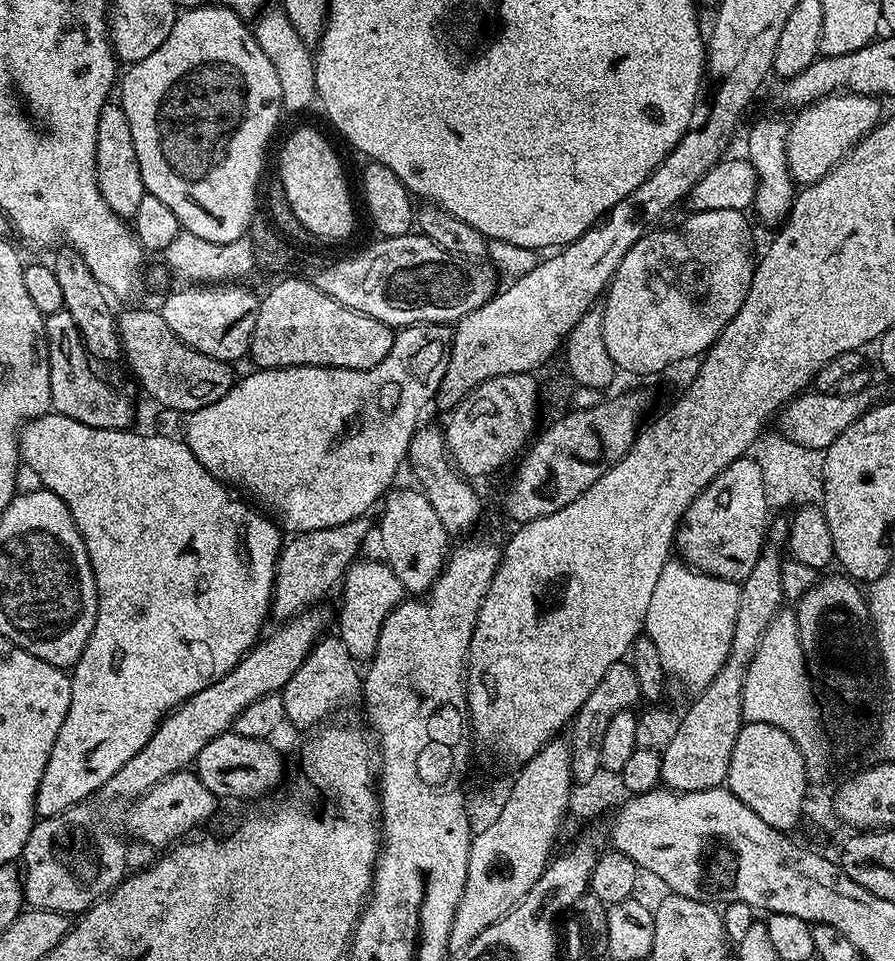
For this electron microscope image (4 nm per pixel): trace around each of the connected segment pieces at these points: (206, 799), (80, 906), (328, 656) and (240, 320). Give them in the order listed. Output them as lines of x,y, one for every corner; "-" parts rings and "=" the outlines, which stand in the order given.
195,771
175,772
127,805
129,837
132,840
150,842
157,850
167,849
183,841
195,824
206,823
215,814
216,804
217,796
206,790
206,786
202,786
=
92,802
75,804
59,816
37,819
22,857
24,899
29,909
83,914
129,875
125,841
100,828
103,824
104,812
=
328,634
317,640
312,652
298,666
294,678
286,682
283,690
284,715
287,723
296,728
312,728
323,725
331,712
339,710
343,704
359,697
362,692
362,672
358,667
355,656
346,650
346,642
340,640
339,635
=
186,286
181,292
172,292
158,305
160,317
194,350
206,354
210,358
237,362
249,355
252,347
252,335
254,334
254,322
258,322
258,310
261,297
255,296
248,288
242,286

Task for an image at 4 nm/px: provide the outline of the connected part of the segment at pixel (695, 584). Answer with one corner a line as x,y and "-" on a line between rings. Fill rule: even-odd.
669,559
666,566
662,566
662,575
654,586
654,595
650,598
650,606
646,609
644,632
654,642
658,649
658,658
662,658
662,666
669,677
677,676
684,684
689,684
693,690
705,688
718,674
723,665
720,662
720,652
724,648
704,648
704,608
720,608
720,588
728,588
728,580
724,584
716,584
719,578
708,576
704,572
697,572
679,559
-
712,596
712,604
704,604

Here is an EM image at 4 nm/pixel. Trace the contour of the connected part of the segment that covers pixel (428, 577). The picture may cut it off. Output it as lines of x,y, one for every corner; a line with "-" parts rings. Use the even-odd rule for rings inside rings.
415,487
398,488
389,491
382,501
384,513
380,516
380,524
378,520
380,544
384,547
386,562
394,574
398,574
405,593
423,594
432,587
448,562
450,534
442,526
442,518
438,518
434,506
430,506
423,491

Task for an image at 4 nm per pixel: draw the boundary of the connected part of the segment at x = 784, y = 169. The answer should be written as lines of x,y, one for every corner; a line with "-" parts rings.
760,116
748,128
748,152
746,159
756,171
756,197
752,208
764,224
779,226
788,218
798,191
797,181
792,179
788,165
788,129
789,121
780,116

